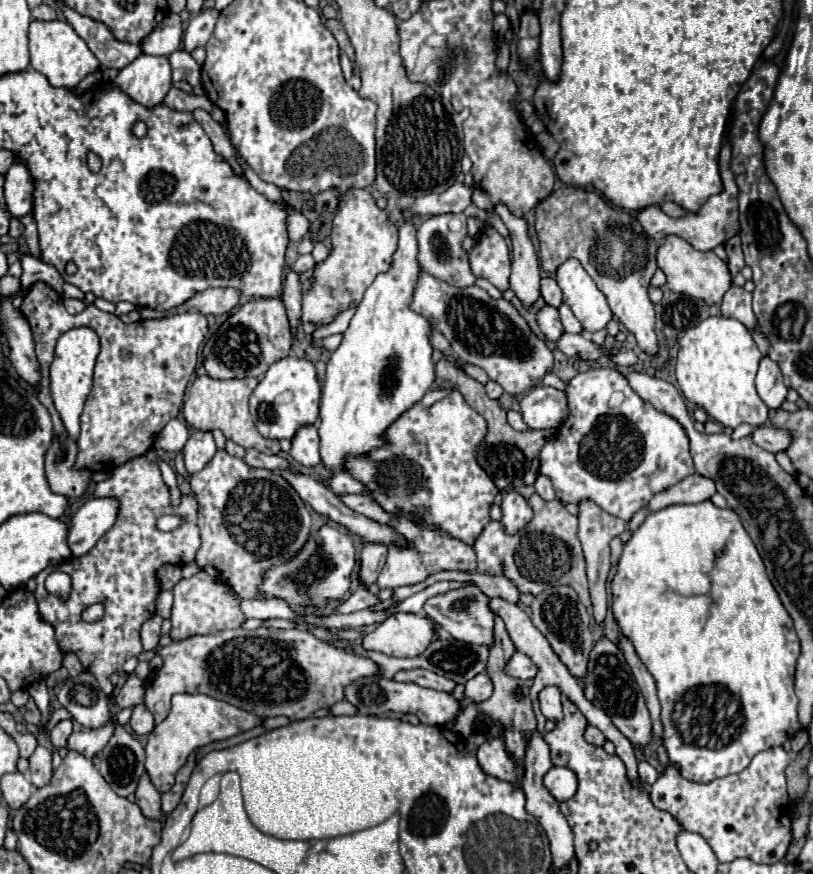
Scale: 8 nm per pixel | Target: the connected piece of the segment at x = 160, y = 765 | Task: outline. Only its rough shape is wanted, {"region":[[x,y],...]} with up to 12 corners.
{"region":[[174,695],[146,743],[146,773],[172,789],[190,753],[262,725],[208,695]]}

